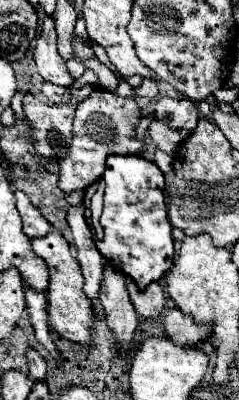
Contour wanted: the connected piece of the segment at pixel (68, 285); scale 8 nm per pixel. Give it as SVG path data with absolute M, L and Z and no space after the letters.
M48 234L42 238L32 240L32 250L48 264L50 270L50 286L48 286L48 318L52 328L66 340L86 344L90 340L90 330L94 324L94 310L86 294L82 292L84 278L80 272L78 262L72 258L68 242L60 234Z

